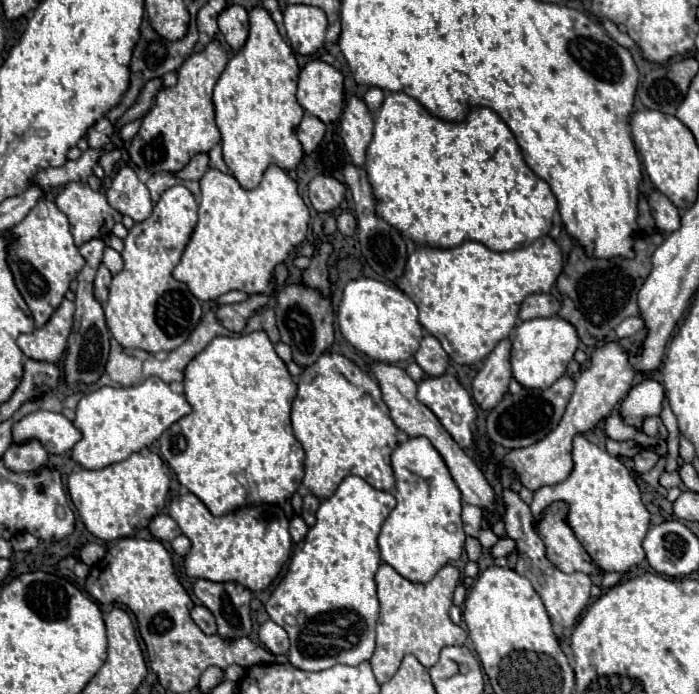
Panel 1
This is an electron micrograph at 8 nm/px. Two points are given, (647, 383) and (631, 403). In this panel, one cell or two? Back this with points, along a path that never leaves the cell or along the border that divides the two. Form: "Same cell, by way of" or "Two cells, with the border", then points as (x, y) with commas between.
Same cell, by way of (642, 395)

